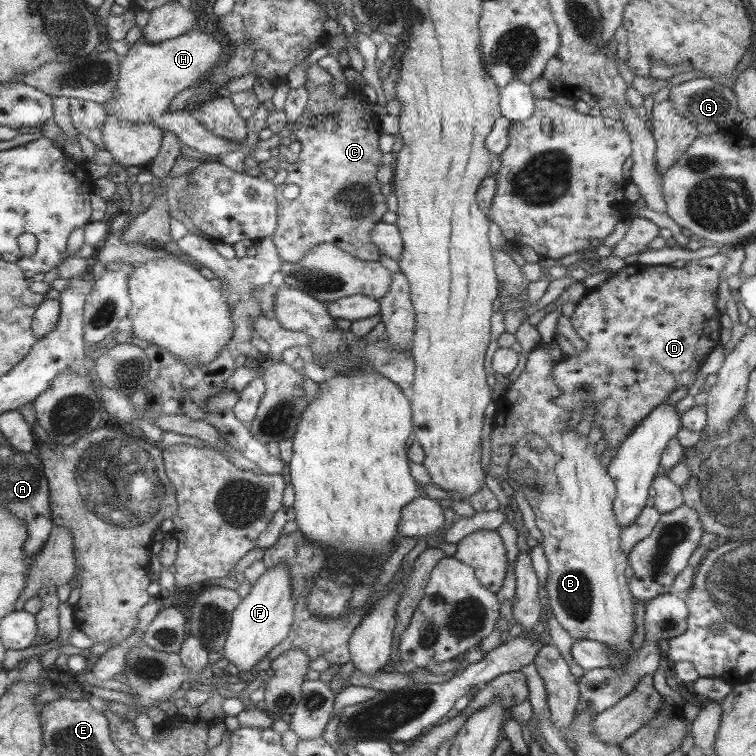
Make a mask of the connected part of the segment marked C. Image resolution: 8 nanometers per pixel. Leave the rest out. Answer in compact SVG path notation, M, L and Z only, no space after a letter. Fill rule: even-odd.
M306 79L307 104L290 131L301 149L297 161L287 165L286 179L276 186L278 228L270 236L282 264L298 262L321 242L341 247L355 259L377 261L380 258L381 252L370 238L371 229L388 211L379 192L379 182L375 180L381 158L377 146L380 120L373 120L373 114L364 110L368 103L361 88L338 96L333 94L332 83L333 80L315 85ZM287 184L299 188L293 199L281 195Z

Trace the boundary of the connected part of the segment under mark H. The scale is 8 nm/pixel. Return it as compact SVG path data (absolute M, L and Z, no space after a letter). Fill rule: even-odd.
M196 24L186 34L164 42L144 43L137 40L120 58L113 96L103 104L106 115L131 124L143 124L150 118L161 117L169 111L177 92L189 89L191 84L207 74L221 52L223 46Z

